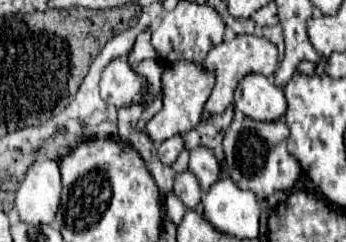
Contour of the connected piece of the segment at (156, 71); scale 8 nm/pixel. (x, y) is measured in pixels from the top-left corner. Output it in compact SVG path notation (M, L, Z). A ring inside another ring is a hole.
M142 60L142 62L136 64L136 70L138 70L142 76L146 76L146 78L150 80L152 92L150 92L150 96L148 96L148 102L152 102L154 96L160 92L160 86L162 86L162 72L164 72L164 68L162 68L162 64L160 64L158 60Z

